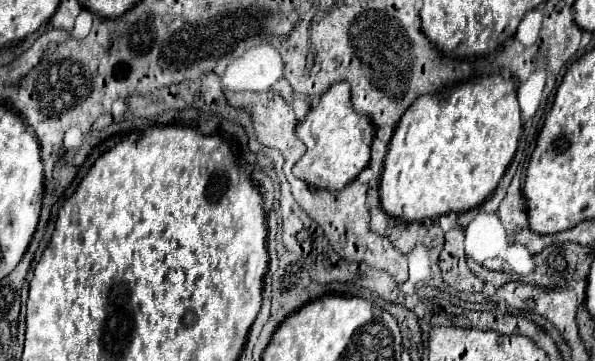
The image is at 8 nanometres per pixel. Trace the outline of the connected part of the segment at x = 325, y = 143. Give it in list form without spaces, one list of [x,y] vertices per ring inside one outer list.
[[[338,82],[326,94],[320,104],[314,106],[296,128],[298,138],[308,146],[306,154],[294,164],[294,176],[328,190],[340,190],[352,182],[370,162],[370,146],[374,140],[374,126],[368,116],[358,114],[352,106],[350,84]]]

